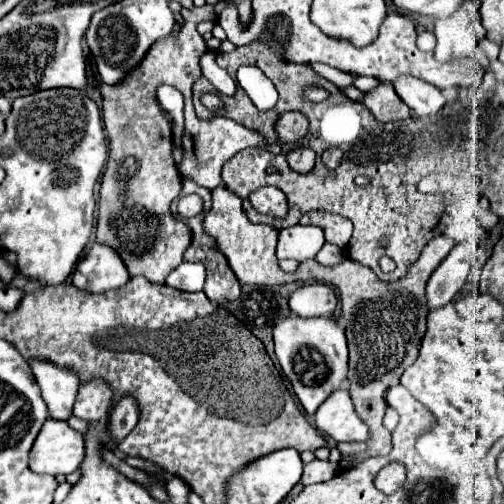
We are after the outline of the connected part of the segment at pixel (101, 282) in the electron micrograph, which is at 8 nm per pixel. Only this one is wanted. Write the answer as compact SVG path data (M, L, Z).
M93 244L89 254L77 264L77 276L73 272L71 282L75 288L85 292L107 292L125 286L129 274L121 264L121 258L113 252L113 248L105 248L101 244Z

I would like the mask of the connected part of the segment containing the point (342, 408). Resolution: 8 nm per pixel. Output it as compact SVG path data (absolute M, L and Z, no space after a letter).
M335 390L315 412L315 426L337 442L363 442L369 438L367 426L359 420L347 390Z

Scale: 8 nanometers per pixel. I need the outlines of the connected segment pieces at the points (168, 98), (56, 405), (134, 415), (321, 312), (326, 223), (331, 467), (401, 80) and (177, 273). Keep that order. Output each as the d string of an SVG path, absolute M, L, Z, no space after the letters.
M159 86L157 90L157 98L163 104L165 110L169 110L169 114L175 120L175 130L173 130L173 138L179 144L181 142L181 130L183 130L183 94L175 88L175 86Z
M31 360L31 370L35 374L35 380L41 388L41 396L49 408L49 418L53 420L69 420L75 398L71 394L77 394L79 382L73 372L67 368L57 368L49 362Z
M123 396L117 408L109 414L109 436L115 444L119 444L137 424L139 412L137 412L137 402L131 396Z
M305 284L297 288L289 298L289 308L293 314L311 318L311 316L329 316L337 306L337 296L327 284Z
M307 212L305 216L301 216L299 222L319 226L325 232L325 240L329 244L337 244L341 248L347 246L349 238L351 238L351 230L353 230L353 226L347 218L329 214L329 212Z
M313 460L313 462L305 464L301 482L305 486L315 484L315 482L325 482L325 480L331 480L337 472L339 472L339 464L329 462L329 460Z
M399 76L395 82L395 92L399 94L399 98L411 108L411 112L417 118L431 118L437 112L441 112L447 104L447 100L443 98L443 94L433 88L431 84L419 80L419 78L411 78L411 76Z
M181 262L169 276L167 276L167 286L177 288L181 292L199 292L203 290L205 282L205 266L203 264L191 264L191 262Z

